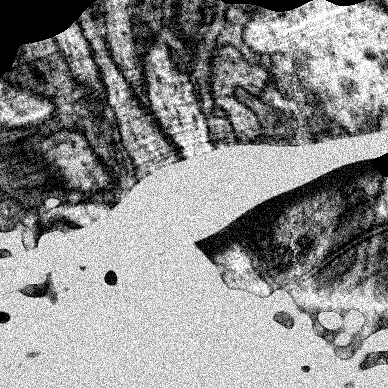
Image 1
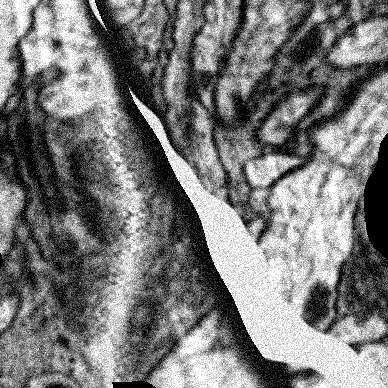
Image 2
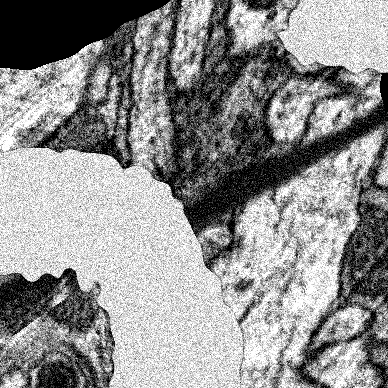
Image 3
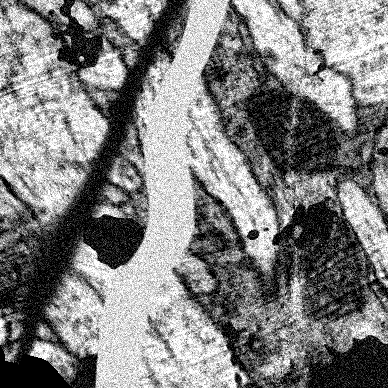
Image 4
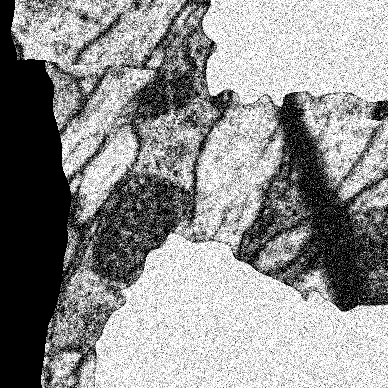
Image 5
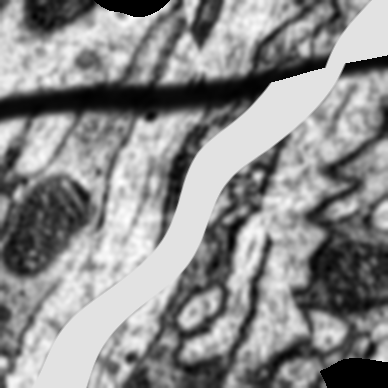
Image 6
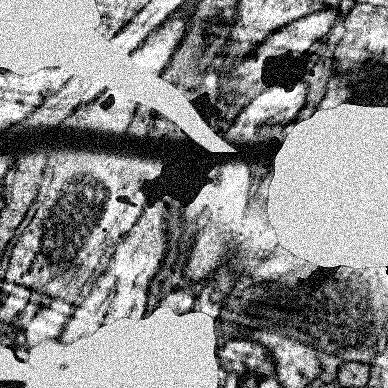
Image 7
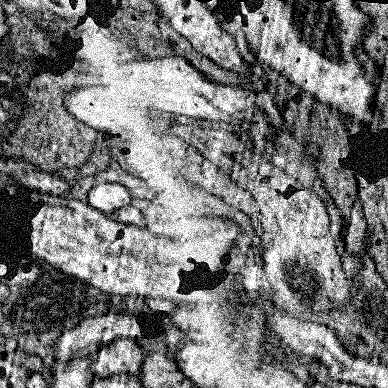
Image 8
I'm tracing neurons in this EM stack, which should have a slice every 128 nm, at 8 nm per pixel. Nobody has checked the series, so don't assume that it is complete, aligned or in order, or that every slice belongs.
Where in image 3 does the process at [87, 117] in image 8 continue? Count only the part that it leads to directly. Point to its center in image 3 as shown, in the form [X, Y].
[288, 119]

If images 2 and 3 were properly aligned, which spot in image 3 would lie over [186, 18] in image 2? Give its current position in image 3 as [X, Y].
[152, 77]

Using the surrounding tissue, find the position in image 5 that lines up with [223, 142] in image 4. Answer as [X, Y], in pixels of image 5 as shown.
[245, 116]

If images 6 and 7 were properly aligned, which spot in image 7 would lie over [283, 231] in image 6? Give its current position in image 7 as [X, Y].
[279, 278]

